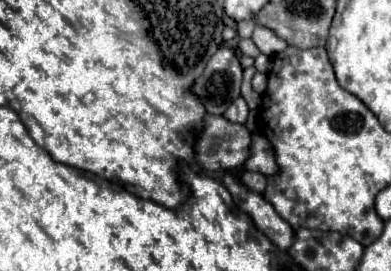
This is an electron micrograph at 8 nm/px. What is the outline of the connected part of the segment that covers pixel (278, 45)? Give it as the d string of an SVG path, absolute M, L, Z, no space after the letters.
M256 25L254 33L252 33L252 41L254 41L256 47L260 49L260 53L264 53L264 55L268 55L268 57L272 57L274 53L284 51L284 49L288 47L288 45L286 45L282 39L278 39L268 27L262 27L262 25Z

